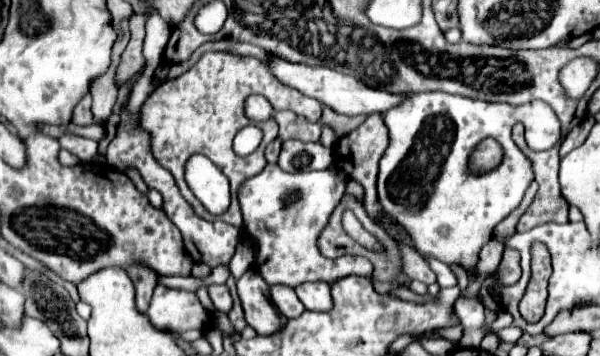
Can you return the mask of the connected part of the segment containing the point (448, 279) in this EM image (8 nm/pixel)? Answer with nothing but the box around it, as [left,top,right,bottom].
[424,257,458,287]

